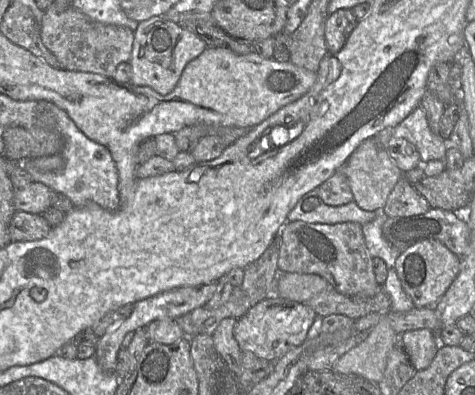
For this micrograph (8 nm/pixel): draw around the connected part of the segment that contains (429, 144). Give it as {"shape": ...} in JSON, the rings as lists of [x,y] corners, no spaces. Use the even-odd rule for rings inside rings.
{"shape":[[[418,106],[400,124],[392,128],[392,137],[412,143],[419,152],[422,163],[441,160],[446,164],[446,140],[434,133],[423,107]]]}

